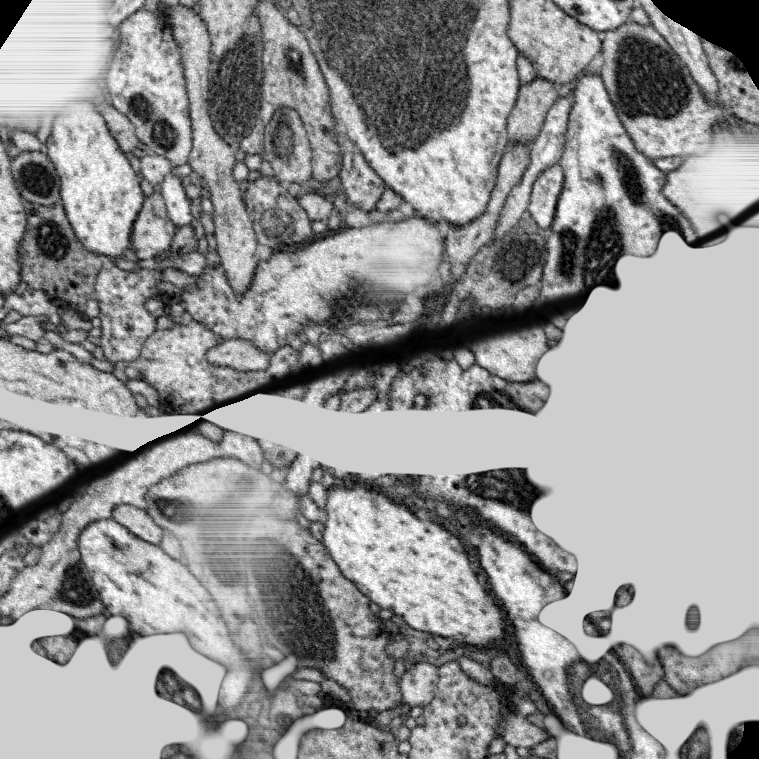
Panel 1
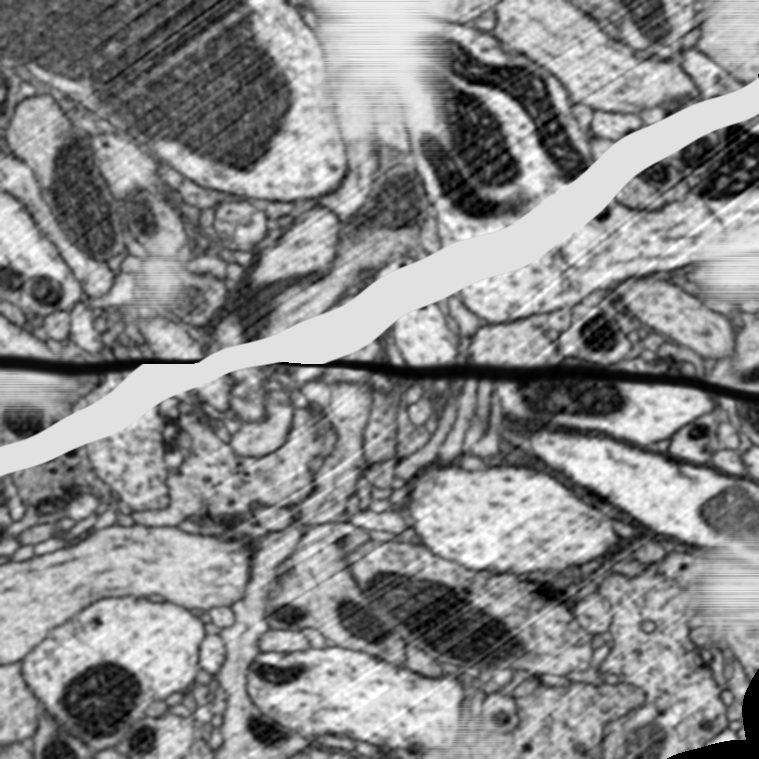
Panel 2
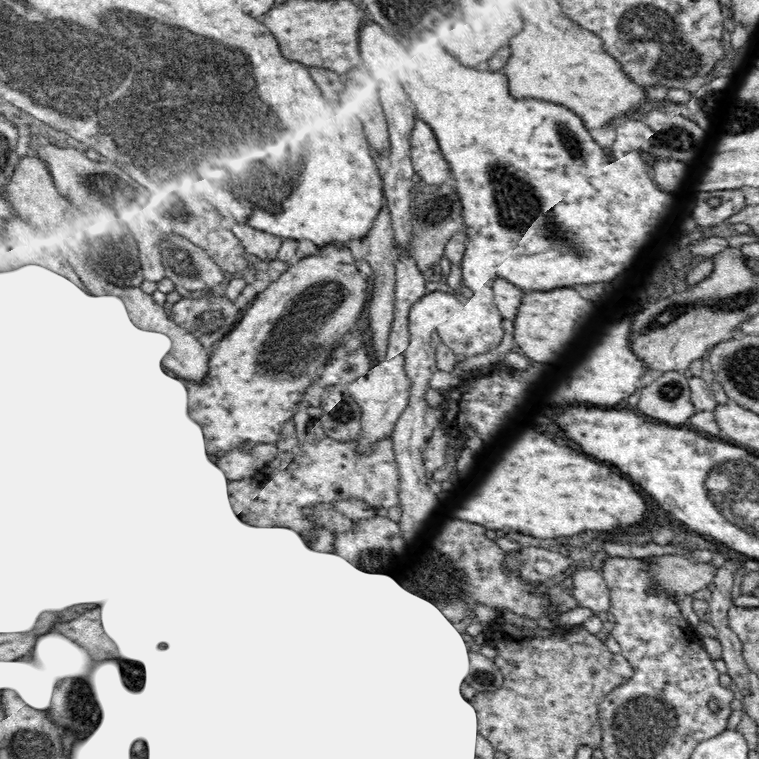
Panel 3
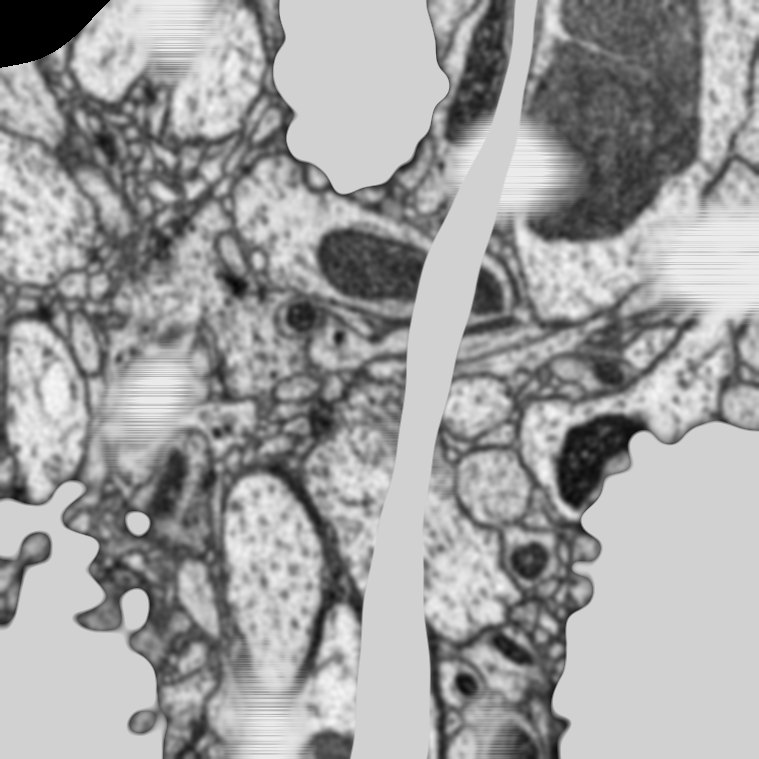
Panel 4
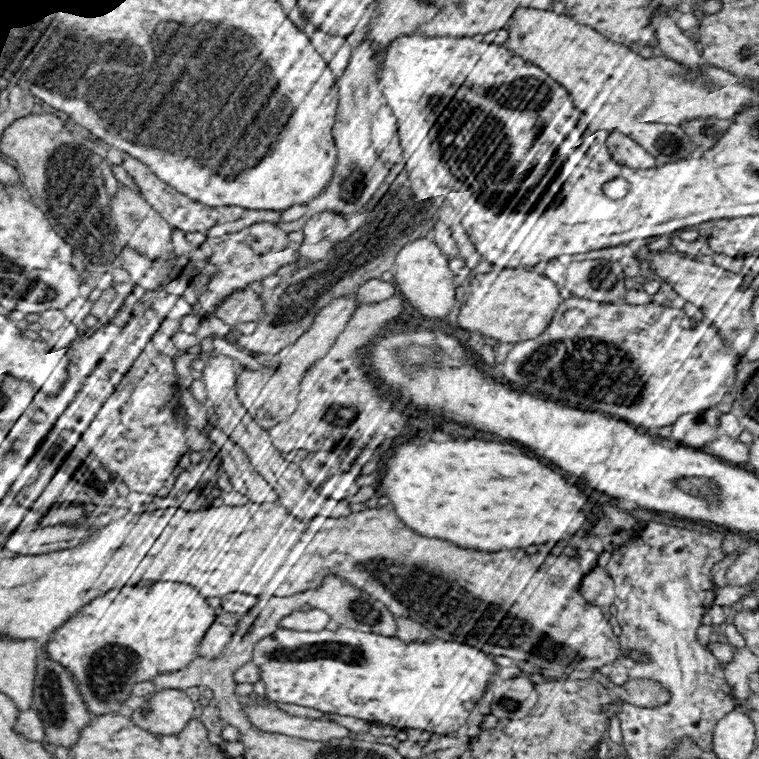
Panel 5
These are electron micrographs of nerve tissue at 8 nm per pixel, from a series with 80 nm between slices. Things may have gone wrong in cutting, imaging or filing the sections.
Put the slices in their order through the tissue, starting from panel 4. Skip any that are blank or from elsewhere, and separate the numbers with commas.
4, 3, 1, 2, 5

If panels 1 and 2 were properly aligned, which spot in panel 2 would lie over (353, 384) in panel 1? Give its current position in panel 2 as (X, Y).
(408, 446)

